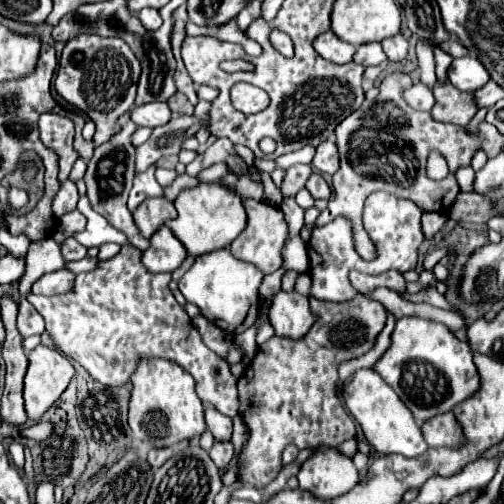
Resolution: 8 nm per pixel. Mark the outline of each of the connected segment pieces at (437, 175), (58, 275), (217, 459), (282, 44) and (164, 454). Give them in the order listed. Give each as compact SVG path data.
M432 151L427 159L426 173L433 180L442 180L448 173L448 165L446 160L437 151Z
M66 269L54 271L54 273L40 277L32 285L32 293L36 293L36 295L62 295L62 293L72 291L74 279L76 279L76 275L72 271L66 271Z
M216 441L214 447L210 449L210 459L218 465L218 469L226 467L232 457L234 457L234 445L232 445L232 441Z
M273 30L270 34L270 40L274 47L285 57L292 57L294 54L294 45L291 38L283 32Z
M152 449L148 453L148 463L152 465L152 469L162 467L166 459L170 459L170 449Z

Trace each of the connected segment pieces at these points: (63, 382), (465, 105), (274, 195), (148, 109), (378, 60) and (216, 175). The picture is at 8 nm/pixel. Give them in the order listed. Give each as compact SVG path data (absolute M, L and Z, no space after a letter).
M38 345L28 353L30 367L24 379L26 413L32 421L38 421L48 407L66 391L74 377L74 365L70 359L48 345Z
M438 81L434 87L434 97L436 105L432 109L432 117L439 122L466 127L478 111L472 93L462 93L450 83Z
M258 171L262 183L264 183L264 201L268 201L270 205L280 205L282 203L282 193L280 189L274 185L270 173L264 173L264 171Z
M152 101L152 103L146 103L142 107L136 107L130 115L130 119L140 125L140 127L160 127L160 125L166 125L166 121L170 121L170 107L162 101Z
M370 43L370 45L360 45L356 55L354 55L354 61L358 65L364 65L364 67L370 67L370 65L382 65L386 61L386 53L382 51L382 45L380 43Z
M219 162L201 171L197 178L200 182L204 183L217 182L222 176L228 173L229 170L227 164L225 162Z

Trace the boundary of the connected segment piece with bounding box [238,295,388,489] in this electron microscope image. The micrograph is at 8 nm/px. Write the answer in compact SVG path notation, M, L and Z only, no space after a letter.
M364 295L354 297L354 301L342 301L342 303L310 299L310 307L318 317L314 327L298 341L276 335L270 337L266 343L258 347L256 357L250 361L250 365L238 379L238 399L240 399L238 411L250 433L248 441L244 443L238 455L238 479L256 489L262 489L276 479L278 471L282 469L282 451L286 449L286 445L294 443L300 449L318 445L336 447L342 441L356 437L356 423L348 415L340 399L338 381L330 379L338 379L338 365L348 361L348 357L358 357L372 349L378 333L384 329L388 313L378 301Z

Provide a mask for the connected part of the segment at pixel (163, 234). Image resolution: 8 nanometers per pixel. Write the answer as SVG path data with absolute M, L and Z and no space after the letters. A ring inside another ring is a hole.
M164 225L150 239L150 247L142 253L142 263L150 273L172 273L186 259L186 247Z

